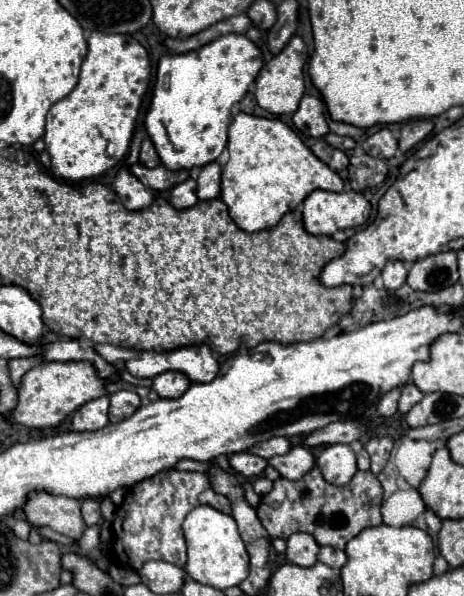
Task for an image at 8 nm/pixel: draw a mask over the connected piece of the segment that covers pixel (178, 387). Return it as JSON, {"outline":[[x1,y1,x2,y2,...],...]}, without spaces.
{"outline":[[166,371,166,373,160,373,154,383,152,383,152,389,160,395,160,397,180,397,186,389,190,387,190,381,184,373,178,373,178,371]]}

